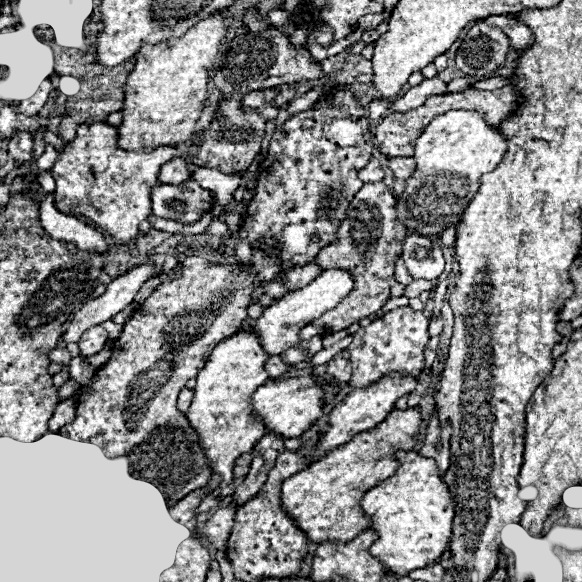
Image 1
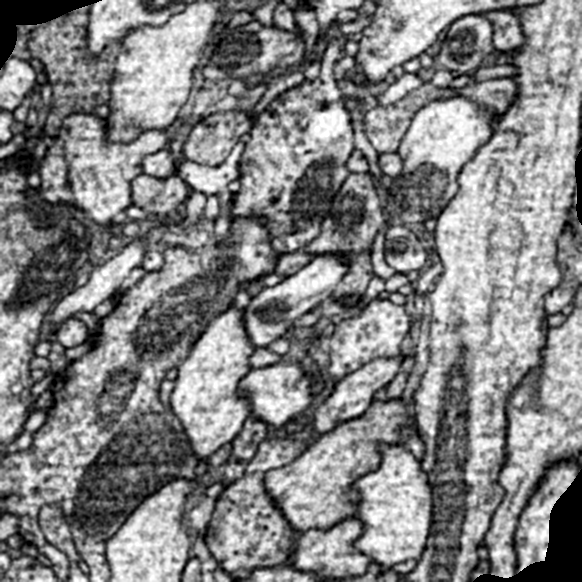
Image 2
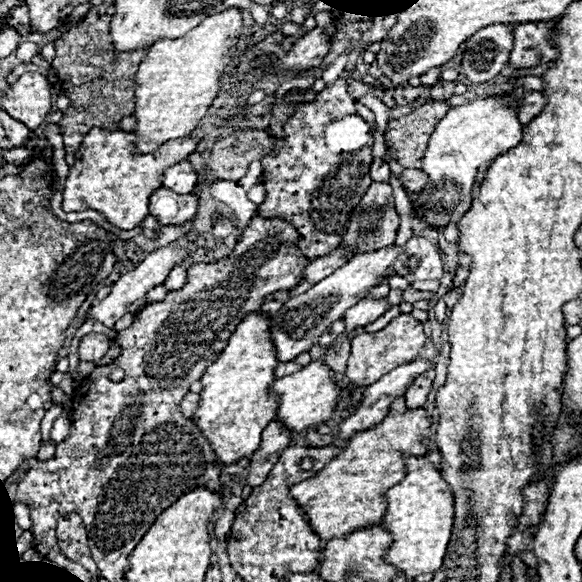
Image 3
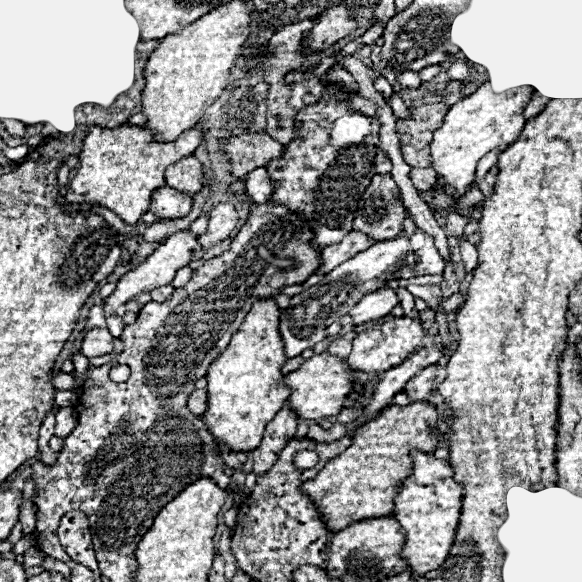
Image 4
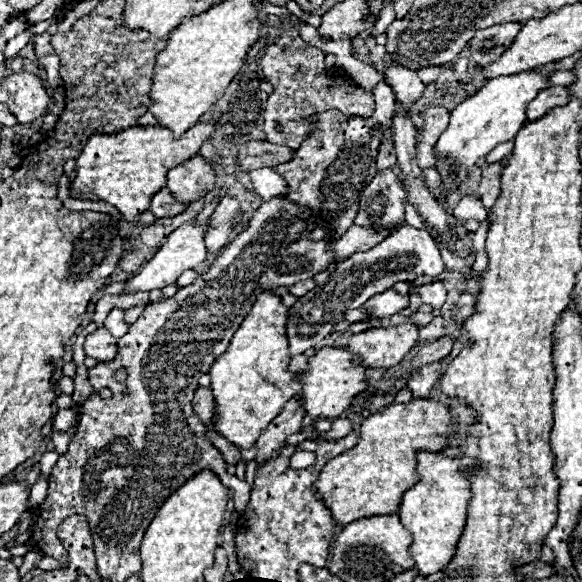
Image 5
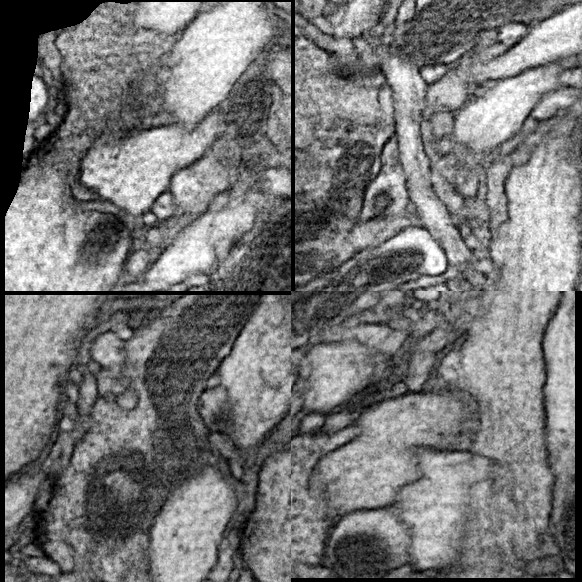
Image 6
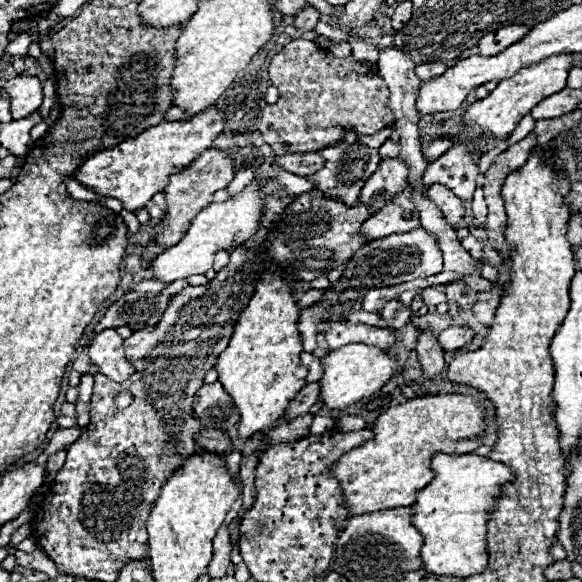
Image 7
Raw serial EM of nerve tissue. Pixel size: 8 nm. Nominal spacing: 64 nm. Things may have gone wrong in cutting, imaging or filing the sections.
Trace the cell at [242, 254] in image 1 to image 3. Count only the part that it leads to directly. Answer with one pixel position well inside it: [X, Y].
[234, 195]

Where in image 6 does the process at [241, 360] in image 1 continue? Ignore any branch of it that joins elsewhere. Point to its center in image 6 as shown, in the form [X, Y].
[262, 377]

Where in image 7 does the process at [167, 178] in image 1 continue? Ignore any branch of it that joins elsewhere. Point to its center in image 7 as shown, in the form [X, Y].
[189, 192]

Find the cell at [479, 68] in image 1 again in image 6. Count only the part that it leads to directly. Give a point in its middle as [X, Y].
[492, 45]

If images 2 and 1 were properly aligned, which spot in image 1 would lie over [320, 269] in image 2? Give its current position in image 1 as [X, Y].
[340, 276]

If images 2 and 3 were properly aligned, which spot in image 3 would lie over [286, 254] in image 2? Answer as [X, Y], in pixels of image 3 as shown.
[304, 266]

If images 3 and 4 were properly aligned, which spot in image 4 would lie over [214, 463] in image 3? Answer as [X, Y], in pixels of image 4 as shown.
[216, 459]

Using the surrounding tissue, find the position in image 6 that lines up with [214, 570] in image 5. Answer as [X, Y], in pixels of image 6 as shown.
[218, 573]

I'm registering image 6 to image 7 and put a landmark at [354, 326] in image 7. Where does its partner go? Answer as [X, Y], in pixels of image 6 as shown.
[347, 322]

